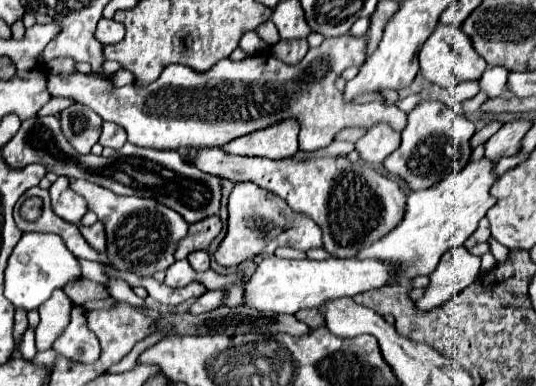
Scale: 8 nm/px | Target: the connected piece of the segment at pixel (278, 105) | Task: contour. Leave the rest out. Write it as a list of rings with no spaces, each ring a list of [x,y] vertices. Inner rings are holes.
[[[340,36],[340,38],[326,38],[320,46],[310,48],[302,62],[290,66],[286,62],[280,62],[272,54],[256,54],[248,56],[244,60],[232,62],[232,60],[220,60],[212,70],[198,72],[184,64],[172,64],[166,66],[158,80],[154,80],[148,86],[114,86],[110,80],[94,78],[86,74],[50,74],[48,72],[48,92],[52,96],[66,96],[74,98],[80,104],[86,104],[92,108],[98,116],[104,120],[120,124],[126,134],[128,142],[142,146],[142,148],[158,148],[158,150],[176,150],[182,146],[224,146],[230,140],[250,134],[254,130],[266,128],[278,120],[284,118],[298,118],[302,124],[300,130],[300,150],[318,150],[328,146],[334,136],[350,126],[362,126],[370,128],[374,124],[386,122],[392,130],[402,132],[406,126],[406,114],[394,106],[384,102],[370,102],[370,104],[346,104],[342,100],[342,92],[334,86],[336,76],[342,74],[344,68],[356,64],[360,66],[366,60],[366,40],[364,38],[352,38],[352,36]]]

